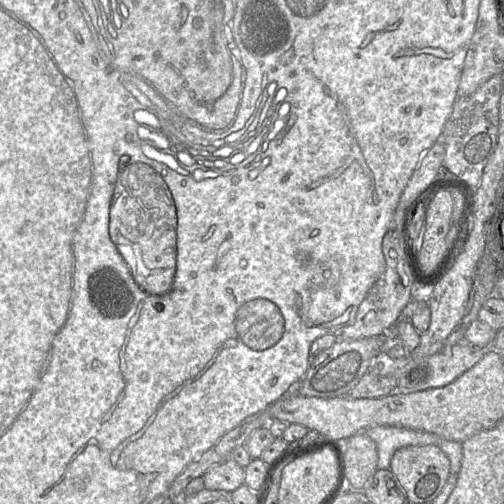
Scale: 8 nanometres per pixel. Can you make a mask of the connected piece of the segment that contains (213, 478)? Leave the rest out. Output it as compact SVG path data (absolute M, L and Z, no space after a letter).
M225 458L223 462L211 467L202 476L205 488L232 493L245 484L244 469L234 459Z

